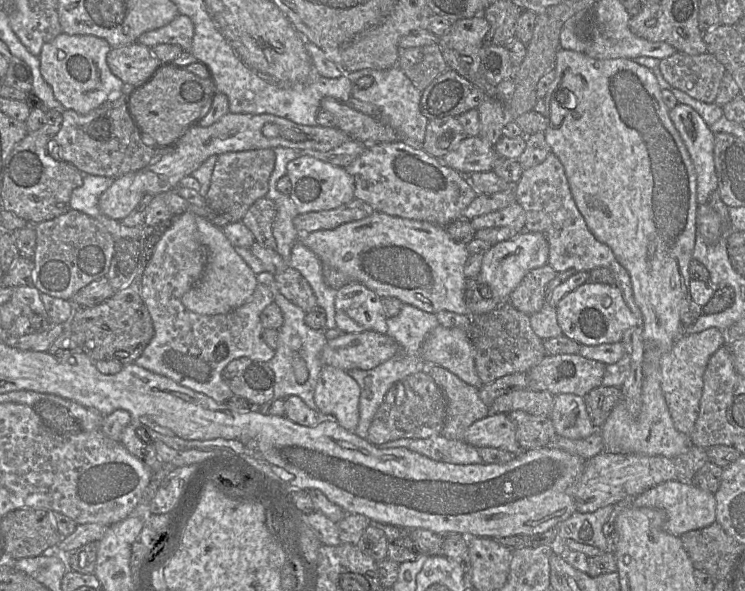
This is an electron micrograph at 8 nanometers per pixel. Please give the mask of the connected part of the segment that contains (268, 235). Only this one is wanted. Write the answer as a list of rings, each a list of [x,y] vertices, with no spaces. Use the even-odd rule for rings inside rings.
[[[267,197],[255,201],[242,219],[252,232],[255,242],[265,248],[276,250],[276,239],[272,225],[277,215],[275,203]]]

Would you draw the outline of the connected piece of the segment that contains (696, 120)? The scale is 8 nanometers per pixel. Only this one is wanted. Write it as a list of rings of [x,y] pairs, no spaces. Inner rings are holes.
[[[678,103],[669,111],[675,128],[678,130],[693,162],[697,175],[698,205],[709,202],[710,195],[718,187],[718,180],[714,164],[714,134],[702,117],[690,106]]]

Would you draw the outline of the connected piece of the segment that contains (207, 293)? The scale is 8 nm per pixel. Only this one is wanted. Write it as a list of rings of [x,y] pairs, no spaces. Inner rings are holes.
[[[196,216],[200,241],[207,249],[207,263],[200,281],[182,296],[183,305],[190,311],[201,315],[228,313],[244,304],[252,296],[257,276],[220,228],[205,217]]]

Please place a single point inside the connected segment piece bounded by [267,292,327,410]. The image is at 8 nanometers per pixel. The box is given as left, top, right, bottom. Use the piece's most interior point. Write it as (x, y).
(296, 339)

